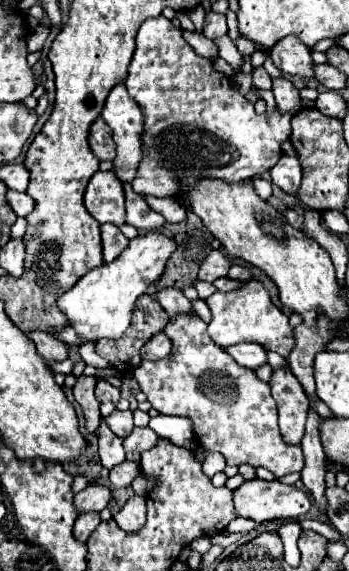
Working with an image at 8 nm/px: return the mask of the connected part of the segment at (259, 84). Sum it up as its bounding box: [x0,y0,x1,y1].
[253,66,271,88]

